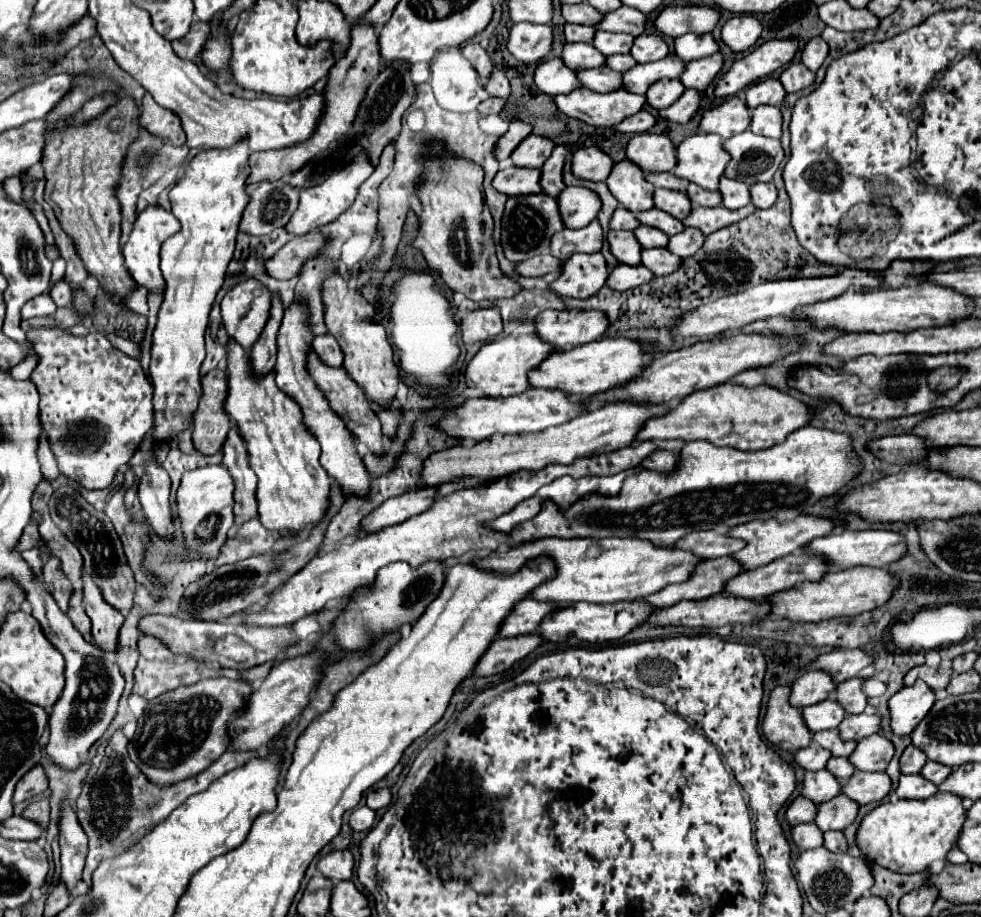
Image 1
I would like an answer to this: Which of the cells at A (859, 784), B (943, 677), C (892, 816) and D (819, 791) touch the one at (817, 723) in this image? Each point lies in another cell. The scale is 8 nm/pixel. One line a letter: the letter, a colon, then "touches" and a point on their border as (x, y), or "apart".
A: apart
B: apart
C: apart
D: apart

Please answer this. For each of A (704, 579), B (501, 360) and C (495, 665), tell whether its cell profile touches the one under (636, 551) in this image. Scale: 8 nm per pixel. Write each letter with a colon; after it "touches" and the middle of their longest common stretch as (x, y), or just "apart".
A: touches (676, 583)
B: apart
C: touches (518, 634)

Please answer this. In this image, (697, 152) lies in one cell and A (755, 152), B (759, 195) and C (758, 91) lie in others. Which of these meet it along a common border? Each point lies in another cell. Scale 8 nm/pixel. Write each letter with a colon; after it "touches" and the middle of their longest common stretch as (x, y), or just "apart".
A: touches (729, 159)
B: apart
C: apart

